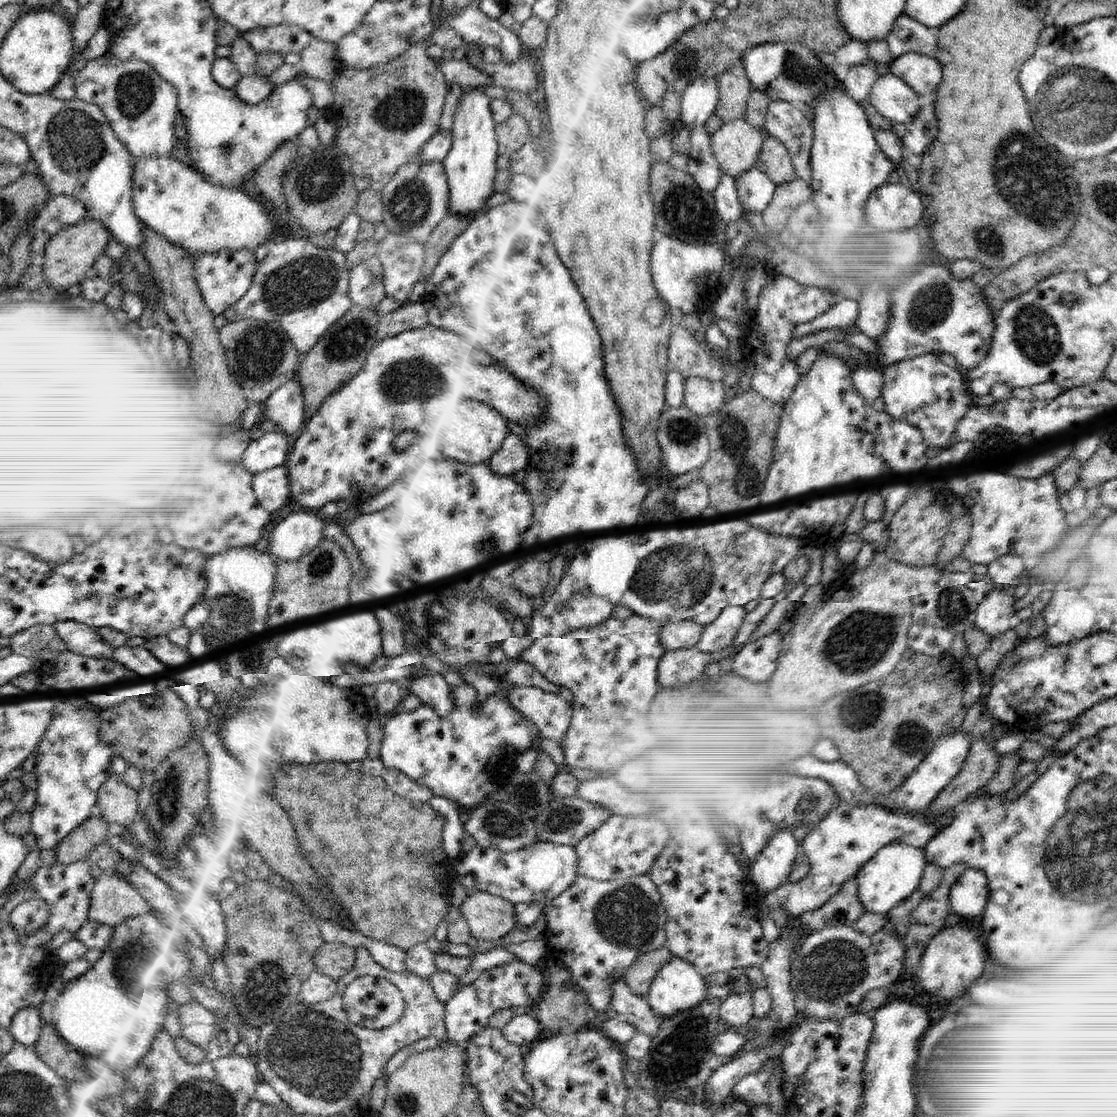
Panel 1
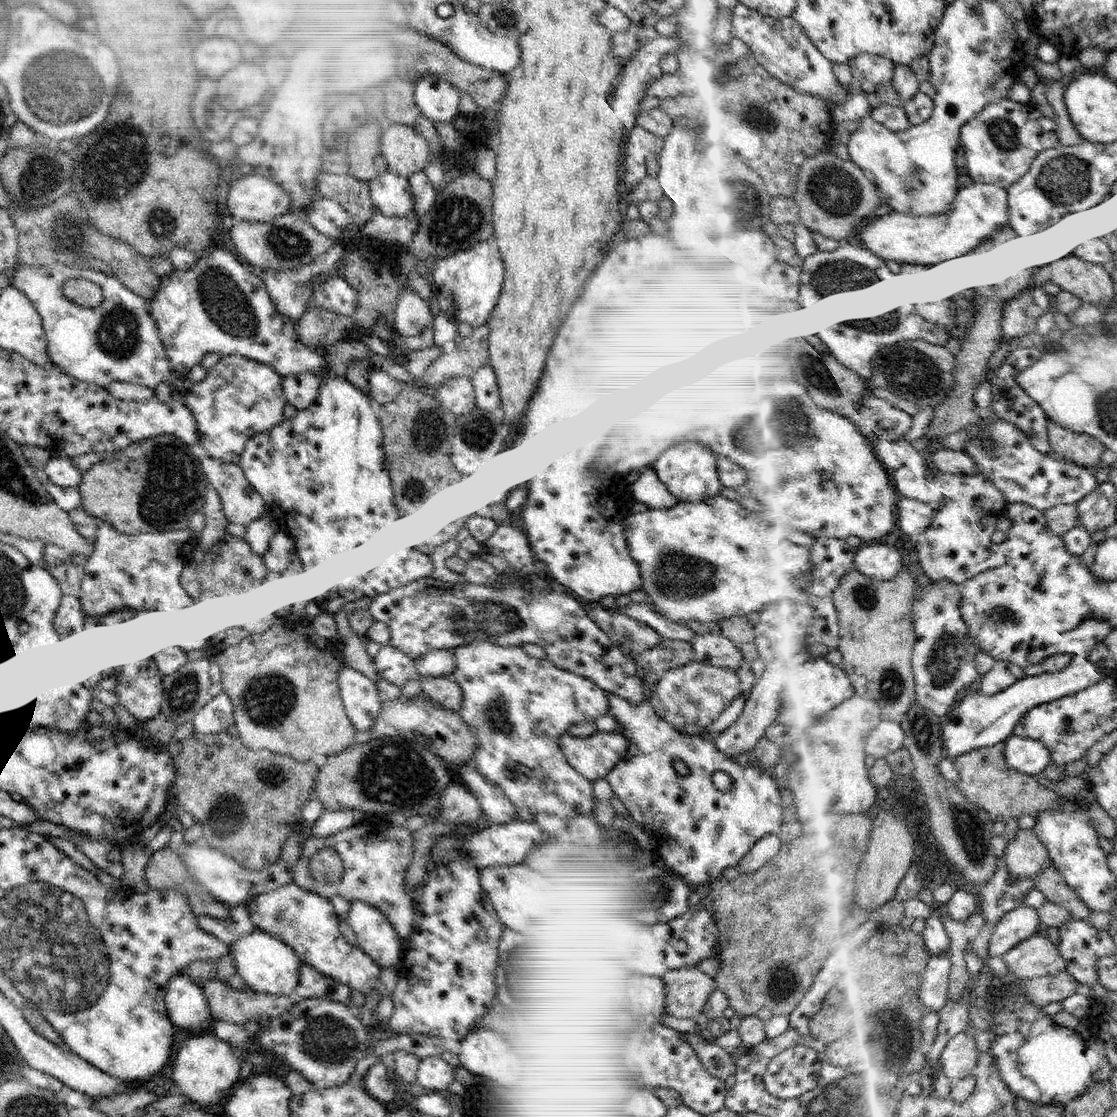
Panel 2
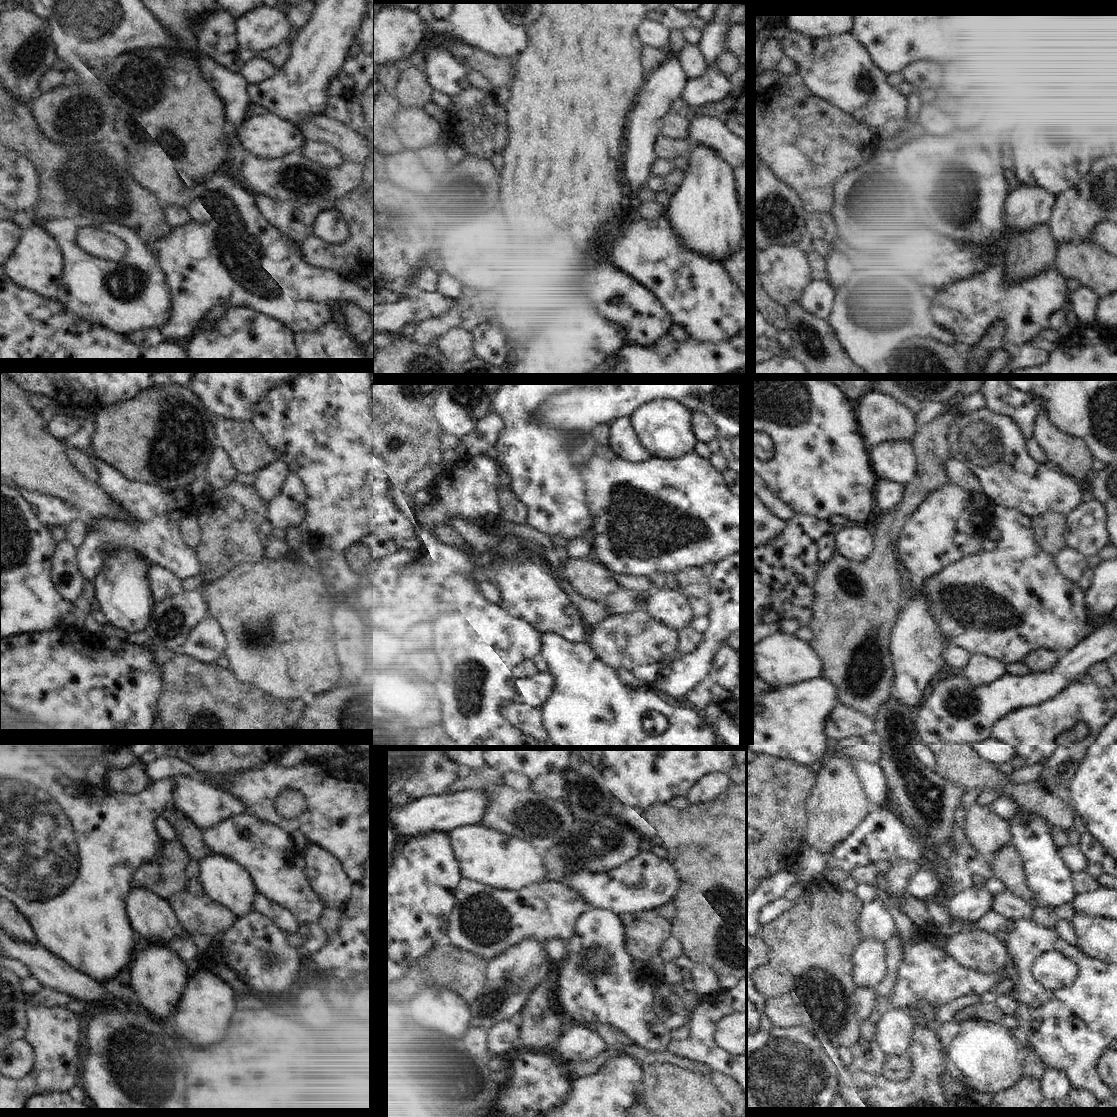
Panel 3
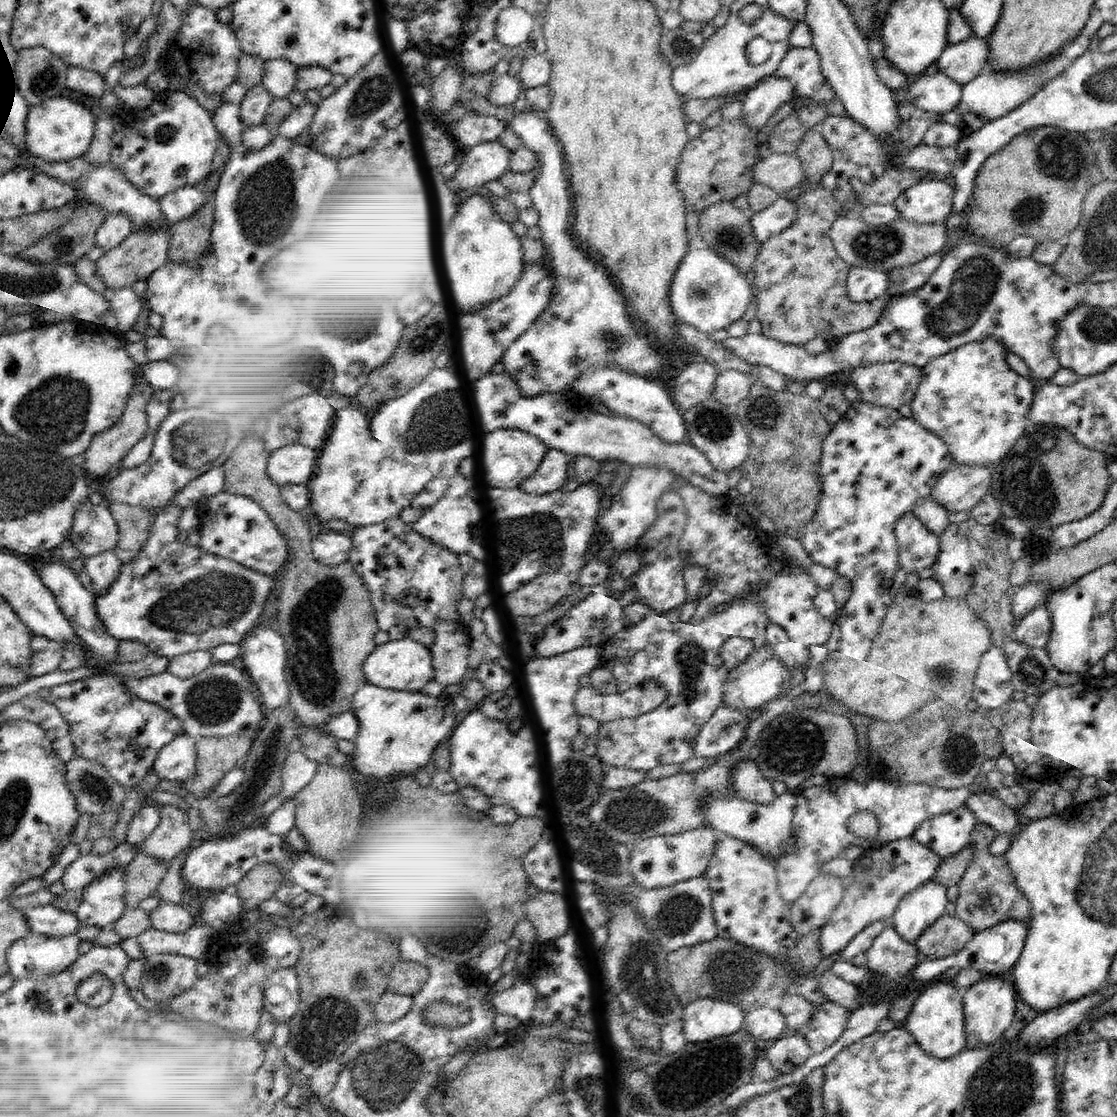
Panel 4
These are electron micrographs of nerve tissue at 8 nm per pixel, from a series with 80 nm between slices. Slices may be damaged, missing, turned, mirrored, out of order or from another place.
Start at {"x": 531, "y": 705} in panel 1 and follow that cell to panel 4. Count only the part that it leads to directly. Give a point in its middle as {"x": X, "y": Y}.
{"x": 645, "y": 697}

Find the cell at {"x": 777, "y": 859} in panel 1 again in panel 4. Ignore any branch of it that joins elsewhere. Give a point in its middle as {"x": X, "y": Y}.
{"x": 812, "y": 908}

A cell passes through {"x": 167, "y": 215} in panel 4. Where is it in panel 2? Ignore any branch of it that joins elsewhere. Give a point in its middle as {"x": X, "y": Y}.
{"x": 903, "y": 239}

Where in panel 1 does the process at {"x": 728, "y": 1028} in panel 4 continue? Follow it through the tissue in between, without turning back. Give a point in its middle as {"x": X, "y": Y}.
{"x": 676, "y": 986}

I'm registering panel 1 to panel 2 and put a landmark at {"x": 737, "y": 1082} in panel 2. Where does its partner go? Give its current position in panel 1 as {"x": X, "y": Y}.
{"x": 432, "y": 1009}

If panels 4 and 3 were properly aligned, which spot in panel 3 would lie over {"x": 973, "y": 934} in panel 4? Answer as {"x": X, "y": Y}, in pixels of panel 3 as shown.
{"x": 178, "y": 912}

